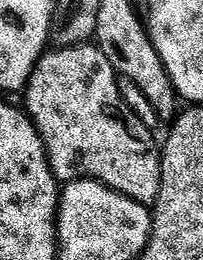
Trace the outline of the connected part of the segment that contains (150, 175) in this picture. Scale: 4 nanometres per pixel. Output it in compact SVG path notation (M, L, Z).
M94 43L59 46L56 52L44 52L31 71L31 79L27 81L25 89L25 111L47 147L47 161L56 180L99 180L105 186L151 206L161 190L161 148L158 143L155 145L150 130L139 121L138 114L123 101L119 84L120 77L109 58L105 58Z

